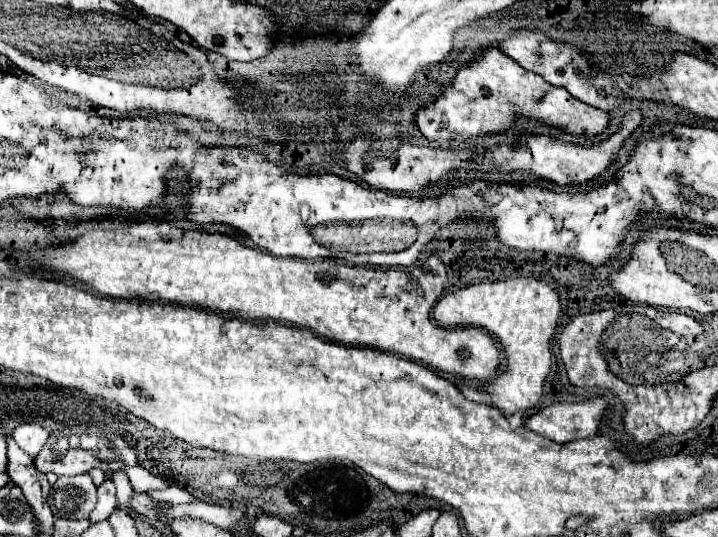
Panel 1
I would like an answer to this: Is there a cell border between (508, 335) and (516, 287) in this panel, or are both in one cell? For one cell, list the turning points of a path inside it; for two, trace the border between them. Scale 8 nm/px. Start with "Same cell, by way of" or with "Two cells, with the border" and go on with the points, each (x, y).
Same cell, by way of (509, 312)

